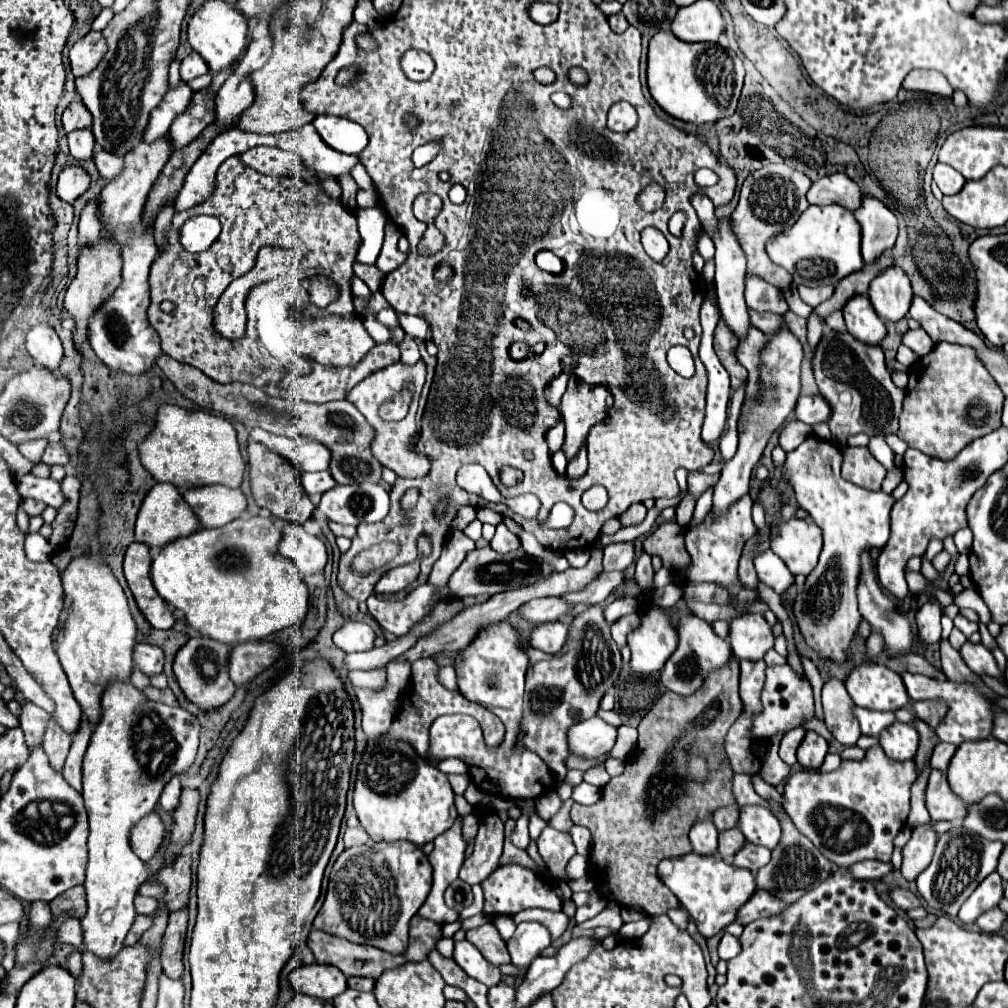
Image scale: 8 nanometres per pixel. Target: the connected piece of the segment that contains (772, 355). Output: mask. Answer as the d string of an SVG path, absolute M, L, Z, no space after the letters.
M781 329L777 331L771 339L769 339L769 347L763 349L761 353L763 359L763 383L771 387L771 391L765 395L763 401L759 403L749 403L745 407L745 417L739 423L739 449L735 453L735 457L725 463L721 477L717 481L717 485L713 487L713 507L711 507L711 515L721 515L729 509L729 505L737 503L737 499L741 499L743 495L749 493L749 479L751 479L751 471L757 465L771 433L781 427L781 423L791 415L797 399L799 399L799 369L801 369L801 359L803 359L803 349L801 343L795 339L795 335L789 329Z

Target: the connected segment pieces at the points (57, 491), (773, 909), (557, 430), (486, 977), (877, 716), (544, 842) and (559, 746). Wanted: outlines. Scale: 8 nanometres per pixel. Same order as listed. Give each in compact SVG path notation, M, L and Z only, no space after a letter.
M31 473L23 477L21 485L19 485L19 493L27 499L37 499L43 501L51 507L61 507L61 503L65 503L65 495L61 495L61 483L55 479L37 479Z
M757 889L751 899L739 909L737 913L737 921L741 925L747 925L747 923L753 923L761 917L771 917L771 915L777 915L779 911L783 911L787 905L781 903L779 899L775 899L771 893L767 891L761 891Z
M561 419L561 421L547 433L547 445L549 445L549 451L555 453L557 449L561 449L563 439L565 439L565 423L563 423L563 419Z
M459 941L455 943L455 955L453 955L455 963L473 979L485 983L487 987L493 987L499 983L501 973L495 965L491 965L481 951L477 951L477 947L473 947L469 941Z
M855 707L855 715L857 715L857 721L861 725L861 733L871 735L875 739L879 739L881 731L891 727L895 721L895 713L891 713L891 711L881 713L881 711L867 711L861 707Z
M545 827L537 839L537 847L539 847L539 855L543 857L547 869L553 873L553 877L567 881L565 865L575 855L575 845L571 841L571 835Z
M593 605L585 613L577 615L569 629L569 639L557 655L545 655L543 651L529 647L529 671L523 699L521 733L517 735L517 747L537 753L558 780L567 775L565 759L571 755L567 745L567 731L573 723L581 723L599 711L599 703L605 691L617 681L621 669L621 653L609 633L609 623L603 617L599 605Z

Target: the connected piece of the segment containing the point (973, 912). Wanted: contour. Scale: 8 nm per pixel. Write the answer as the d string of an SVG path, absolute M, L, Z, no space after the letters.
M993 871L991 875L987 875L983 879L983 883L971 893L971 897L963 903L961 911L959 911L959 919L963 925L971 925L975 923L975 919L995 907L999 903L999 899L1003 897L1003 879L1001 875L997 875L997 871Z

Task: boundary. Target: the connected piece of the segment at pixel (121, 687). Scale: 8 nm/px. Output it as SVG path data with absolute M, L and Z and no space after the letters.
M113 683L105 689L101 697L103 717L95 725L85 759L83 759L83 799L89 815L89 863L87 863L87 877L85 877L85 891L87 891L87 915L81 919L83 939L87 951L95 953L97 957L111 959L115 957L121 947L127 931L135 919L133 899L137 895L139 885L149 877L145 871L145 863L137 859L137 855L129 847L129 831L149 813L155 811L159 795L173 779L173 775L185 773L197 755L199 747L199 719L185 711L183 707L167 707L163 703L149 701L141 691L133 687L133 683Z

